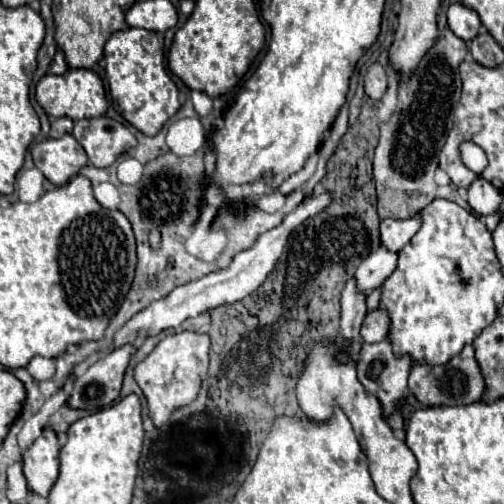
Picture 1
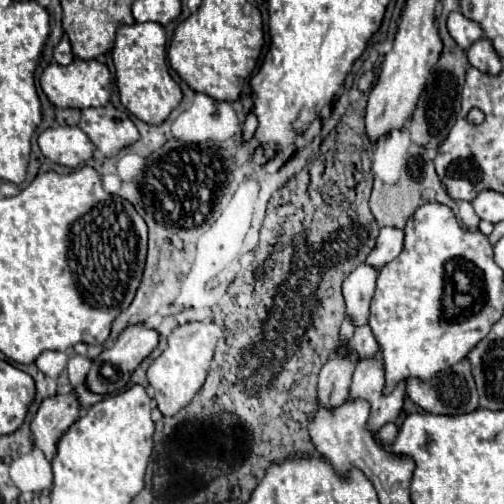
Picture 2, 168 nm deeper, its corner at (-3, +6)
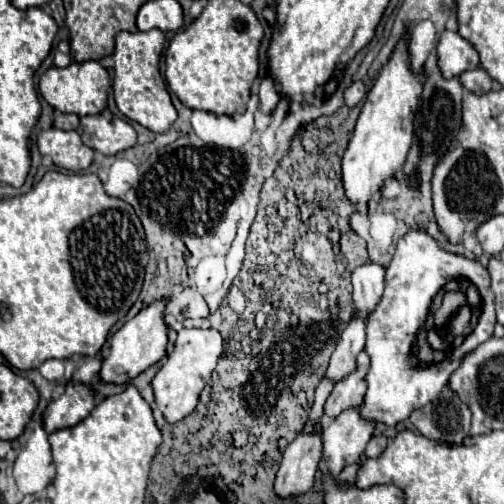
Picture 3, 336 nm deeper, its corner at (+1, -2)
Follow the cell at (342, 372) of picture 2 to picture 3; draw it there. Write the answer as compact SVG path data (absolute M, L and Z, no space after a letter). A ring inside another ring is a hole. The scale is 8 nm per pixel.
M298 432L296 440L284 450L284 460L276 474L274 490L278 496L308 492L314 484L322 460L322 432Z

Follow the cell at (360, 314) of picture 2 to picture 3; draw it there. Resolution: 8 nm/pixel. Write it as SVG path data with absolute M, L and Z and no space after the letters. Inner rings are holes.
M352 316L352 320L348 322L348 326L344 328L338 346L330 358L330 366L326 370L326 376L332 380L342 380L342 376L346 376L348 372L354 370L354 360L356 354L364 350L364 342L366 342L366 332L364 332L364 318L362 316Z

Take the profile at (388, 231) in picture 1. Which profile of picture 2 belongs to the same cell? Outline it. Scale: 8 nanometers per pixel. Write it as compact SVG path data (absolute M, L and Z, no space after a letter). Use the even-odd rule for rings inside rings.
M382 228L380 236L376 240L374 250L364 260L366 266L372 266L376 270L384 268L388 262L392 262L402 252L402 240L404 232L398 228Z

